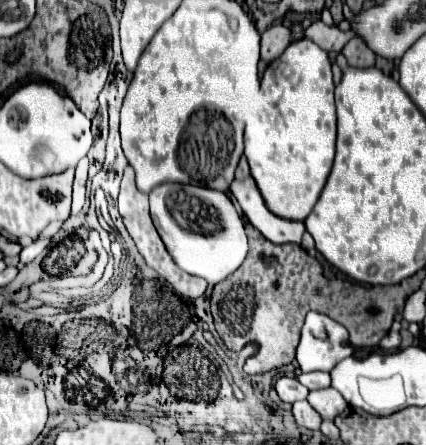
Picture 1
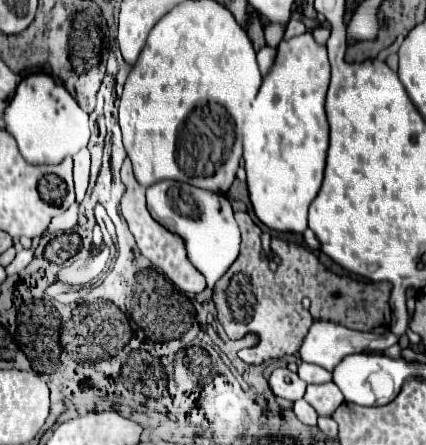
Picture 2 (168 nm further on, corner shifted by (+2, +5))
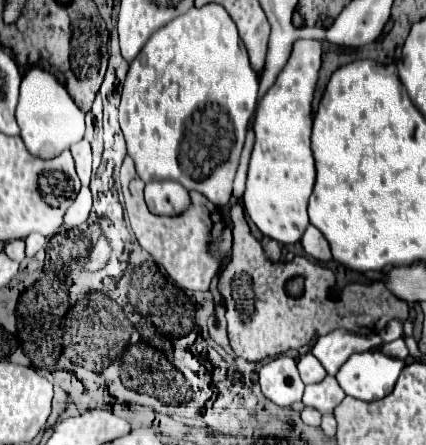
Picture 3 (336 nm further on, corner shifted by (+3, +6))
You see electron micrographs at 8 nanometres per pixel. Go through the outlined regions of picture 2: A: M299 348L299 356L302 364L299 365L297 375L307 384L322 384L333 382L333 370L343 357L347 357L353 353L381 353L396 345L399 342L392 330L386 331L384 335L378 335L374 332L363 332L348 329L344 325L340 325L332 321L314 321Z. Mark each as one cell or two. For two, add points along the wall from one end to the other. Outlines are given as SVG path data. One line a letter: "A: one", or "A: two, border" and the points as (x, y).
A: two, border (303, 362), (318, 364), (332, 372)

